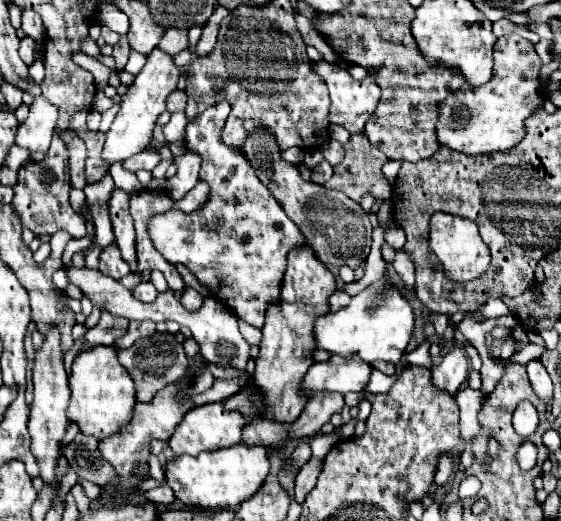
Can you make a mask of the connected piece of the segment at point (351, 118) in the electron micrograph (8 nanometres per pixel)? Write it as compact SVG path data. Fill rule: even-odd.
M315 61L311 63L313 71L325 81L325 85L329 87L329 97L331 97L331 109L329 109L329 123L337 123L343 125L349 133L361 133L365 127L365 121L369 119L369 115L373 115L379 97L381 97L381 89L377 87L377 83L371 77L365 77L363 81L355 81L347 69L341 69L337 63L327 63L327 61Z

